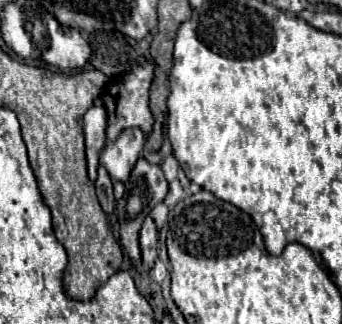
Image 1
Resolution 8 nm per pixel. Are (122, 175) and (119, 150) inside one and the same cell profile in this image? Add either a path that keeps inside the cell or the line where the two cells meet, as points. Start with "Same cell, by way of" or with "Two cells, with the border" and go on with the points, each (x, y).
Same cell, by way of (122, 161)

